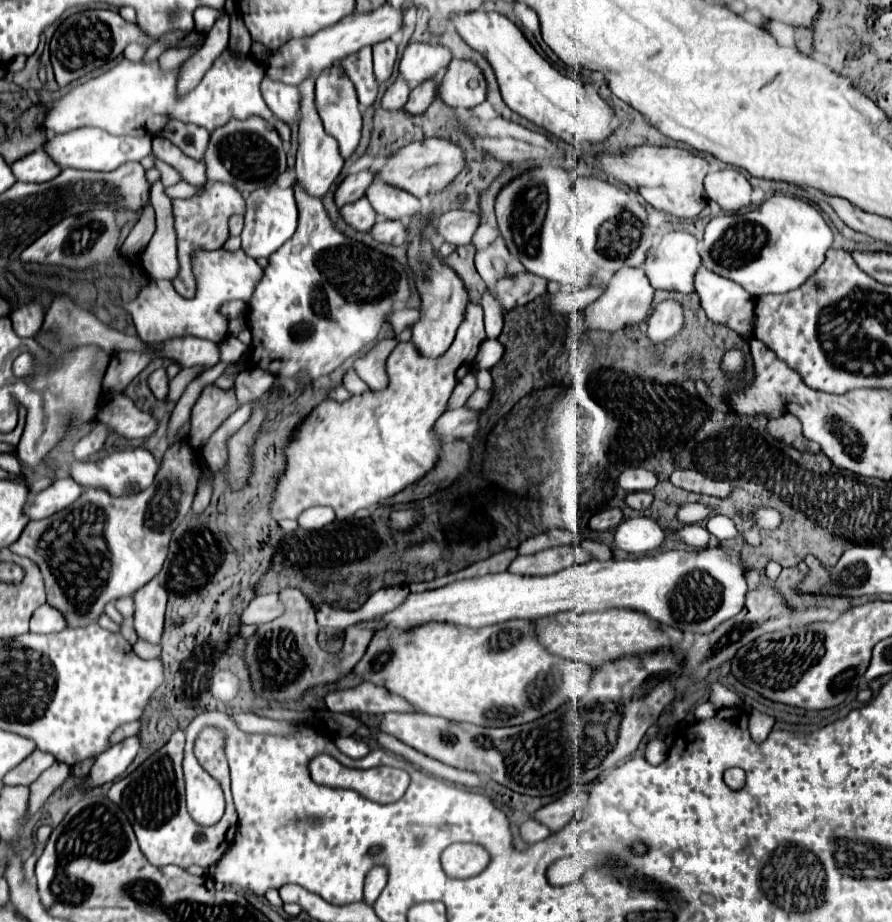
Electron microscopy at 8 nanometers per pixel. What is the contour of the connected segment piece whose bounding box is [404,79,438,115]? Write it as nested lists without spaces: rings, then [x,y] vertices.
[[[426,79],[424,83],[420,83],[412,91],[412,95],[410,95],[410,99],[408,99],[404,109],[414,113],[414,115],[416,113],[424,113],[428,109],[428,105],[436,99],[436,89],[438,89],[438,79]]]

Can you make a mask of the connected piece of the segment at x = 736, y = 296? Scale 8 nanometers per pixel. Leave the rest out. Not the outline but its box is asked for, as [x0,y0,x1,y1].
[694,267,752,335]

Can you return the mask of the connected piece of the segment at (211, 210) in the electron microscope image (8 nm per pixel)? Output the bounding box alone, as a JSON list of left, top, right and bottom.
[174,183,244,297]

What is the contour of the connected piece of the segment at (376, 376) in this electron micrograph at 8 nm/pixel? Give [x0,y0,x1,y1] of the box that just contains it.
[354,339,396,391]

